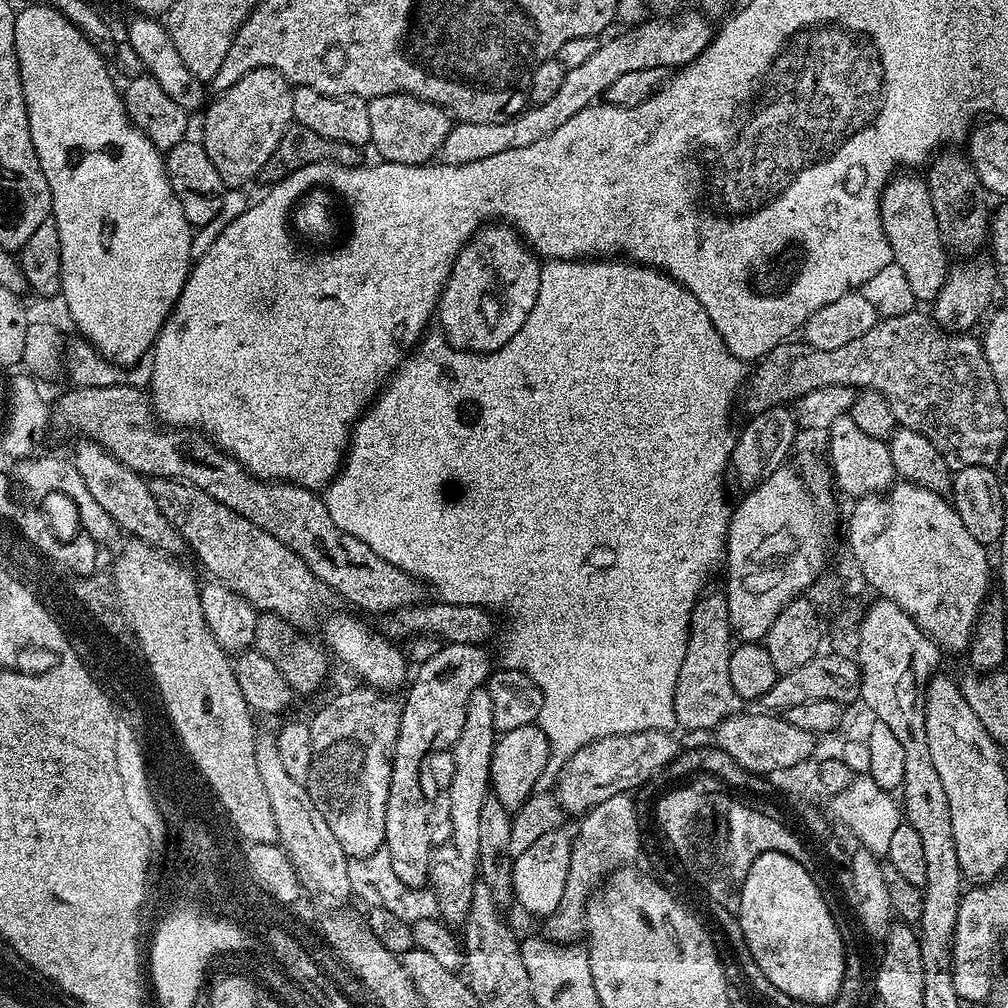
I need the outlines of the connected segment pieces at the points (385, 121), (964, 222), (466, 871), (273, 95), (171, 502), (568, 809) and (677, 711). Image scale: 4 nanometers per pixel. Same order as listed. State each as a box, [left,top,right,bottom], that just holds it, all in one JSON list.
[[368,92,453,164],[926,146,990,258],[428,687,498,926],[202,68,293,189],[148,476,326,626],[554,730,678,818],[674,591,741,732]]

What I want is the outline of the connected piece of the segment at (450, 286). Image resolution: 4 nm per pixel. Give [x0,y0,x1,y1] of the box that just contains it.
[438,222,541,352]

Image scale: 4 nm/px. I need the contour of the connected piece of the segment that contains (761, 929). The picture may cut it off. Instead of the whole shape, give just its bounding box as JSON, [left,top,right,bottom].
[740,852,846,1006]

